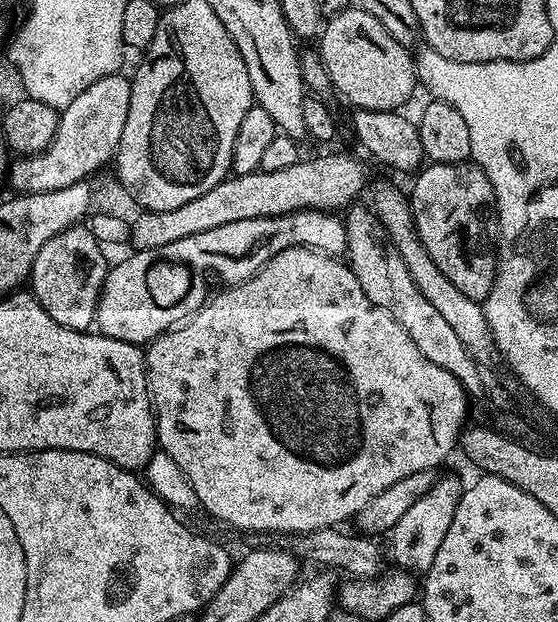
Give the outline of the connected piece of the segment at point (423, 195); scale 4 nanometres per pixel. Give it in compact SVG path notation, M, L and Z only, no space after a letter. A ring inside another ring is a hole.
M472 161L429 163L417 177L407 198L423 249L439 265L443 277L449 278L467 297L483 301L495 285L499 262L499 251L497 255L493 244L493 238L499 234L497 202L487 173Z

